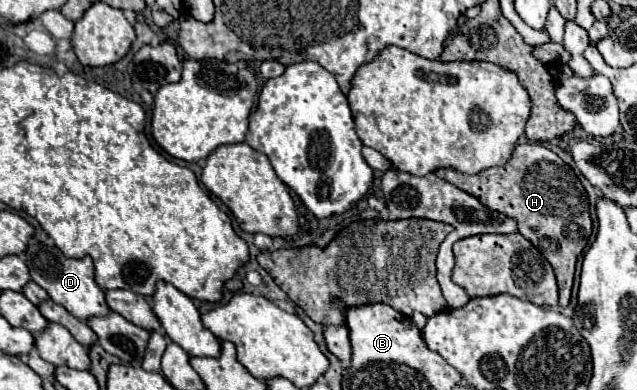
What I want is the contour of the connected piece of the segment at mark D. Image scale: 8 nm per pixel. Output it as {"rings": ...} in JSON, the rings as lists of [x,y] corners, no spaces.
{"rings":[[[31,241],[23,253],[23,259],[29,267],[31,279],[47,291],[47,295],[61,307],[65,307],[73,317],[87,321],[89,317],[103,317],[109,313],[105,303],[105,293],[93,279],[93,259],[89,255],[81,259],[65,257],[53,243]]]}

